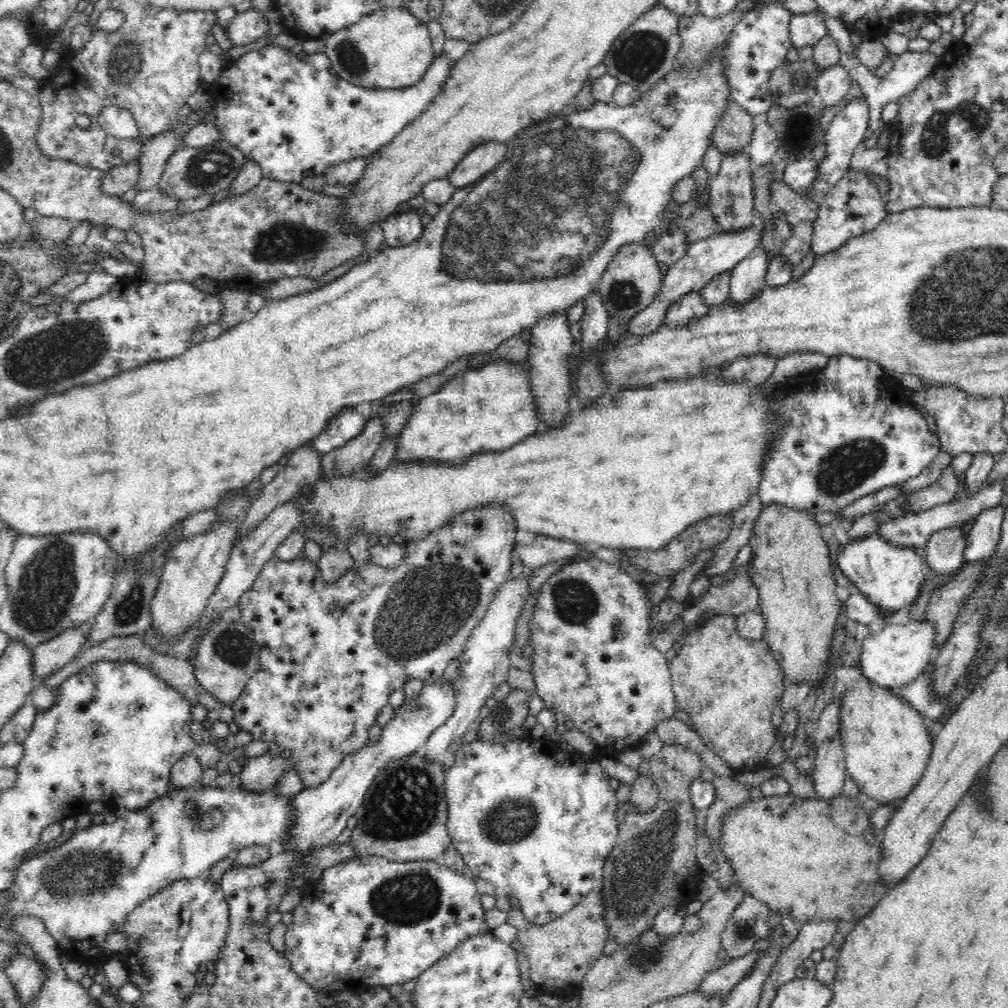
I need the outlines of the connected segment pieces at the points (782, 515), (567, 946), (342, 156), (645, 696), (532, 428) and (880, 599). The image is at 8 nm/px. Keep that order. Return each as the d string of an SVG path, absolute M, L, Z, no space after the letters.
M768 504L763 506L760 518L756 520L749 545L752 547L752 554L746 569L752 582L758 587L758 612L762 614L765 622L763 637L772 656L777 660L785 681L794 684L822 682L830 672L830 648L834 642L836 620L843 603L836 595L830 551L820 535L820 524L811 512L788 508L783 504Z
M600 887L587 894L572 910L543 925L526 921L522 910L511 908L507 923L517 928L517 938L529 961L529 977L537 994L559 994L566 986L581 984L592 963L601 957L610 939L604 919Z
M266 45L228 63L220 78L207 87L209 112L222 138L258 163L264 176L280 182L301 183L306 176L320 176L327 168L358 156L371 156L387 145L428 108L449 77L452 64L445 51L435 57L420 82L407 88L366 89L336 77L325 53L292 54L289 47Z
M592 557L588 560L571 560L568 561L558 572L551 575L540 588L540 596L538 602L534 606L532 612L532 620L530 620L530 636L528 636L528 644L533 648L532 655L529 658L532 661L533 668L530 673L535 680L536 694L543 700L546 708L558 712L559 716L564 718L572 728L578 729L580 732L588 735L592 739L592 743L597 747L604 748L608 755L616 757L620 752L626 750L640 748L644 736L655 729L662 720L668 718L681 718L684 715L682 710L676 706L676 695L672 691L672 677L670 672L670 662L658 651L652 644L648 629L651 619L648 616L648 596L646 595L646 587L640 582L632 579L620 566L608 564L608 562Z
M493 361L478 369L469 369L464 374L448 380L438 392L420 399L420 404L409 418L397 440L395 460L397 462L445 462L464 464L468 456L480 452L502 452L533 436L540 428L540 417L535 409L531 391L528 361L522 365L508 361Z
M873 533L862 540L848 540L837 562L845 577L851 580L883 614L892 616L902 608L910 608L916 602L924 574L922 560L914 548L904 548L890 544Z

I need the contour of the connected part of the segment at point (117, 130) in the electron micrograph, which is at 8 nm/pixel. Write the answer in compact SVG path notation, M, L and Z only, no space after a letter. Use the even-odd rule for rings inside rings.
M106 107L99 116L99 123L106 134L126 140L140 140L138 125L130 111L117 107Z

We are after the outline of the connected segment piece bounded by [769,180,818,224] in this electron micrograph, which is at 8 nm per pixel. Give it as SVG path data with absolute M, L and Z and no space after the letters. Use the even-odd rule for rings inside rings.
M782 180L770 184L770 202L775 209L782 209L788 216L788 221L794 224L800 220L814 222L817 218L818 203L808 199L790 188Z

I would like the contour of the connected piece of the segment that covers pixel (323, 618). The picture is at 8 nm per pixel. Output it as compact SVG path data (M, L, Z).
M492 503L487 507L478 507L456 515L442 528L427 534L423 539L418 539L404 544L407 552L404 564L396 568L383 568L370 561L370 564L362 568L352 568L335 583L322 583L321 571L317 562L305 559L300 553L294 560L282 561L278 555L274 555L268 564L264 564L262 572L252 583L252 586L240 597L239 609L241 610L240 622L244 623L254 635L254 640L260 645L259 669L248 680L242 696L232 702L235 729L243 729L256 740L264 742L277 742L281 750L291 752L295 760L297 778L302 780L304 789L317 788L331 776L336 768L340 767L344 756L358 752L369 742L368 728L377 724L376 716L380 714L384 706L388 706L388 698L396 689L403 688L406 680L414 679L424 682L436 682L443 678L448 664L463 653L465 642L472 634L478 623L484 618L490 603L499 591L499 588L510 578L512 569L512 552L516 544L516 521L512 519L512 511L506 507Z

